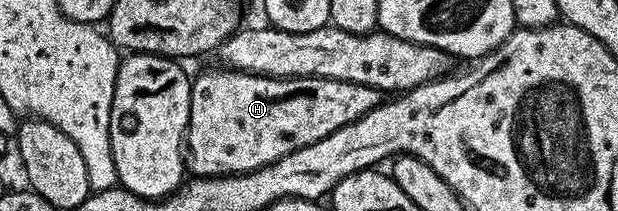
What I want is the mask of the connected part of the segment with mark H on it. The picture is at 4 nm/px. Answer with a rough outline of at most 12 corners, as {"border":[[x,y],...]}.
{"border":[[218,66],[191,82],[185,168],[256,172],[359,120],[369,85]]}

